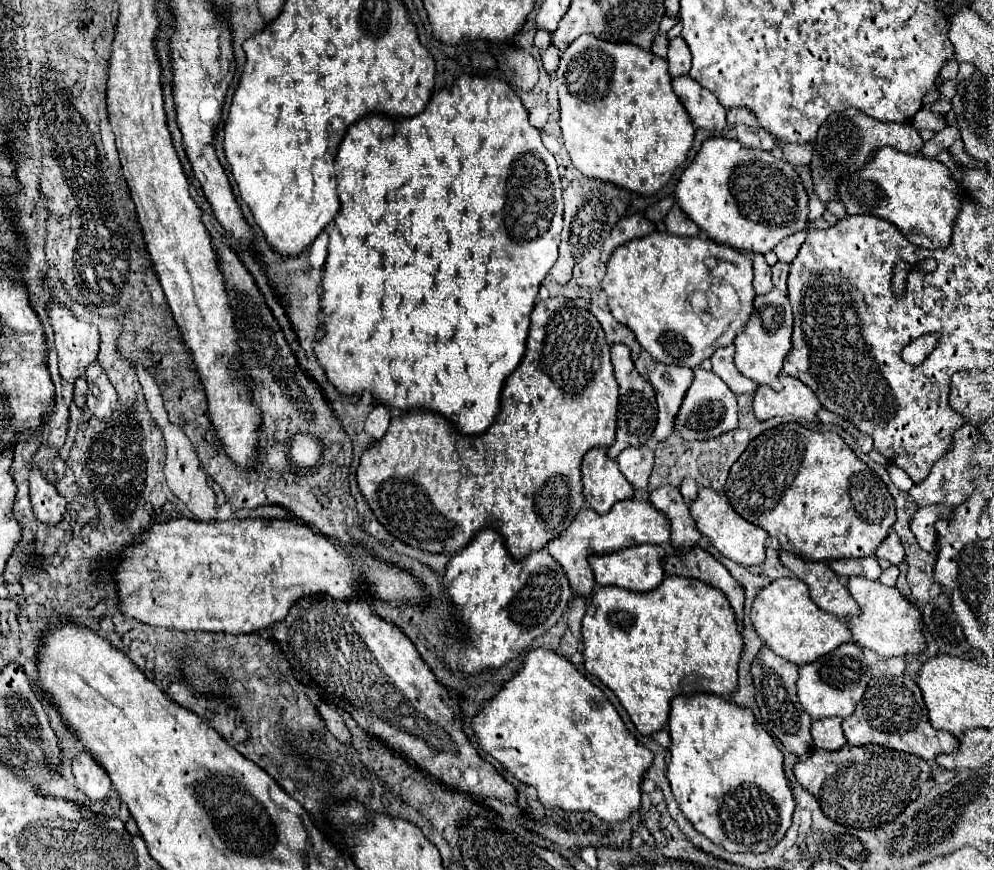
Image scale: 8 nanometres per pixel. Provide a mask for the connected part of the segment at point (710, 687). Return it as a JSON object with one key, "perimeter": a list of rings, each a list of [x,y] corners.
{"perimeter":[[[667,576],[663,584],[651,592],[631,592],[617,586],[601,586],[591,596],[581,632],[587,672],[597,676],[615,692],[631,722],[643,736],[651,736],[665,728],[669,704],[679,694],[693,696],[699,692],[709,692],[715,696],[731,696],[737,690],[737,668],[743,638],[725,594],[707,586],[705,582]]]}

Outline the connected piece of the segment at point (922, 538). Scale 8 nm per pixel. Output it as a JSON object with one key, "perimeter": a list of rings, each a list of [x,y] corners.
{"perimeter":[[[925,506],[919,508],[911,520],[911,532],[915,534],[919,546],[925,552],[935,552],[937,550],[937,534],[935,534],[935,522],[937,520],[949,520],[951,518],[951,508],[947,508],[947,514],[943,512],[945,506]]]}

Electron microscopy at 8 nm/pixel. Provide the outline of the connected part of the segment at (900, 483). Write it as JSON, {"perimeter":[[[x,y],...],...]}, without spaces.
{"perimeter":[[[891,464],[887,470],[889,470],[889,476],[891,476],[893,484],[895,484],[899,490],[903,490],[903,492],[909,492],[909,490],[911,490],[913,480],[907,476],[907,472],[905,472],[905,470],[897,468],[895,464]]]}

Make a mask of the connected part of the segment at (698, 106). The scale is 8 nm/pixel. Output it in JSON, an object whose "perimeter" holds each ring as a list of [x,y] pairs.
{"perimeter":[[[691,76],[673,78],[673,90],[697,128],[705,128],[711,132],[723,132],[727,128],[725,122],[727,110],[719,104],[719,100],[711,92],[707,92]]]}

